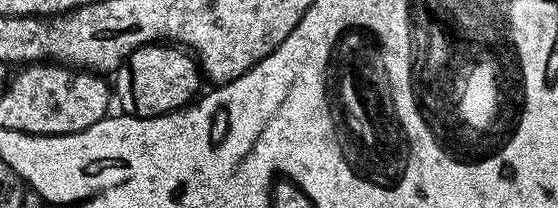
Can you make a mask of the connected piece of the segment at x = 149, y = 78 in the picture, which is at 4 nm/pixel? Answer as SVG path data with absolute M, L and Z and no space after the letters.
M167 42L146 43L139 47L130 57L124 60L119 71L114 75L114 99L119 110L125 115L137 115L143 119L153 119L156 115L165 115L171 111L179 111L197 98L201 90L202 72L193 56L179 45L169 45Z

